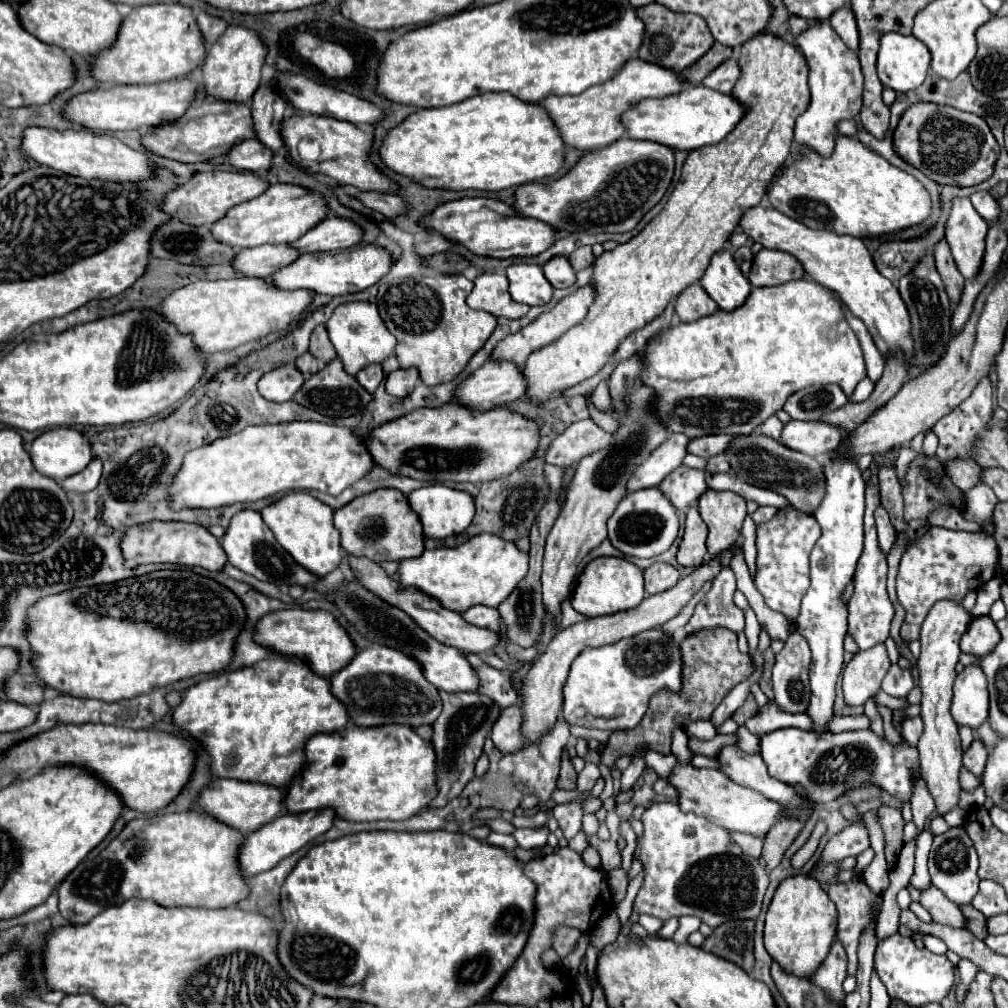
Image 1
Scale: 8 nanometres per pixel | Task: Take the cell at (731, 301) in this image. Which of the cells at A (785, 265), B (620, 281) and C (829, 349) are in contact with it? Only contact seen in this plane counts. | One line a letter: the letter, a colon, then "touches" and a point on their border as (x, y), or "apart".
A: touches (750, 282)
B: touches (709, 261)
C: touches (737, 307)

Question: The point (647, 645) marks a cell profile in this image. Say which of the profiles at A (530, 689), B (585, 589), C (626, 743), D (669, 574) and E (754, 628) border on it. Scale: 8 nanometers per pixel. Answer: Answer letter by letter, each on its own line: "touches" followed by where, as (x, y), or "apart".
A: touches (597, 647)
B: apart
C: touches (661, 691)
D: apart
E: apart

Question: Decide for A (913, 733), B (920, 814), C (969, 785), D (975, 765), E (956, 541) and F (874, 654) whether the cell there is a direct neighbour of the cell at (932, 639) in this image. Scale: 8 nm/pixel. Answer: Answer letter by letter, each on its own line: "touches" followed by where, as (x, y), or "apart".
A: touches (922, 730)
B: touches (928, 790)
C: touches (959, 778)
D: touches (962, 758)
E: touches (931, 607)
F: apart

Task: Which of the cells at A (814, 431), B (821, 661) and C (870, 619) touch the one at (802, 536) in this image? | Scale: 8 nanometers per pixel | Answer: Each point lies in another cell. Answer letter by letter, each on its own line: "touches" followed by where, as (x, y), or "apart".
A: apart
B: touches (809, 566)
C: apart

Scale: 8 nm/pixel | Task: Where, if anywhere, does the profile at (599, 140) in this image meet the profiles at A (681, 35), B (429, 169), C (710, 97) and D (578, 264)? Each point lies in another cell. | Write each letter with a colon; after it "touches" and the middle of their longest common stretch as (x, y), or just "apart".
A: touches (658, 64)
B: touches (554, 123)
C: touches (645, 99)
D: apart

